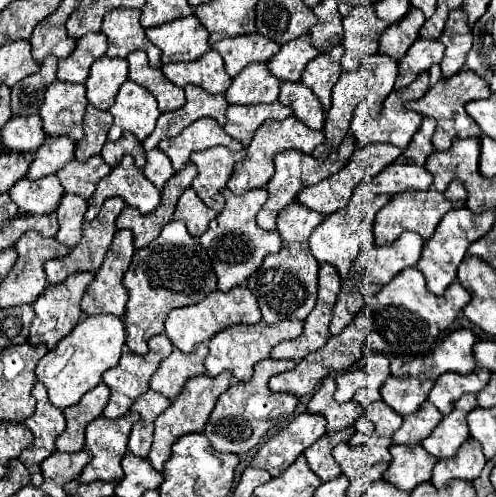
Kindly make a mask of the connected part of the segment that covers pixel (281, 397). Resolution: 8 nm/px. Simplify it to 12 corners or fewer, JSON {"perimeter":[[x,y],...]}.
{"perimeter":[[292,359],[256,363],[218,397],[204,435],[216,451],[248,453],[298,403],[268,379]]}

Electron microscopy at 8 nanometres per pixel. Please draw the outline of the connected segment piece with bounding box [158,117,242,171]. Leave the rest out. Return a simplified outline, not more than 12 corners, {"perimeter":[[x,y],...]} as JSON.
{"perimeter":[[202,117],[158,147],[182,171],[190,153],[216,145],[242,149],[214,119]]}

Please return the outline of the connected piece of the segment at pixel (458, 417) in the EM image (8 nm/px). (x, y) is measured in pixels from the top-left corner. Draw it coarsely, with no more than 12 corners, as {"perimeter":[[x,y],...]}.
{"perimeter":[[466,393],[422,447],[438,459],[452,457],[470,437],[466,415],[476,395]]}

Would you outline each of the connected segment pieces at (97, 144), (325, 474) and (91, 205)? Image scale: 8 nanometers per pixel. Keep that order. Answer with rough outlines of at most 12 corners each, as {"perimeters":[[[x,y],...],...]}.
{"perimeters":[[[88,105],[76,159],[100,155],[112,127],[108,111]],[[354,427],[322,435],[304,455],[310,469],[322,479],[342,473],[332,447],[348,441]],[[130,155],[98,183],[86,221],[114,195],[142,213],[160,205],[160,191]]]}

